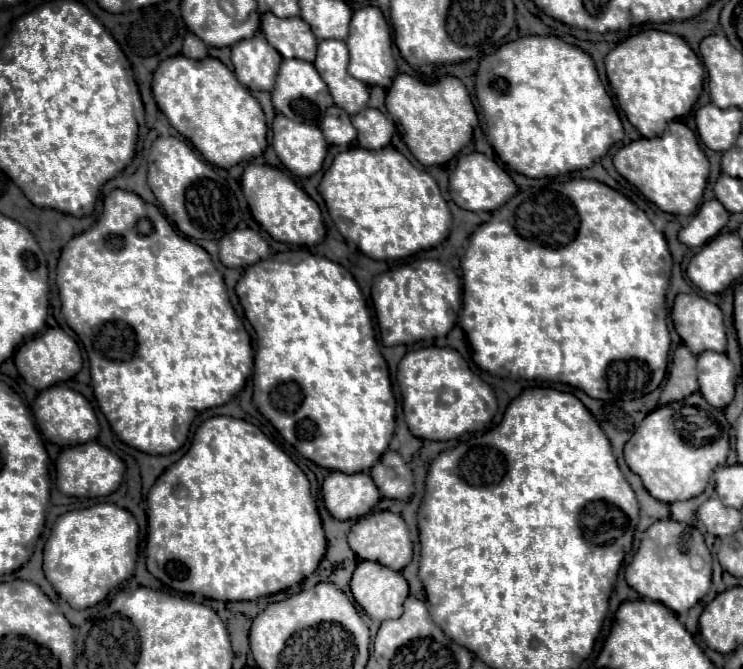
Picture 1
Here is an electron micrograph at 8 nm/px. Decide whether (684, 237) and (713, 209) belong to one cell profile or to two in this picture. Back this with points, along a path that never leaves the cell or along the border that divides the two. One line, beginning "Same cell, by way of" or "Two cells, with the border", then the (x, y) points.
Same cell, by way of (707, 233)

